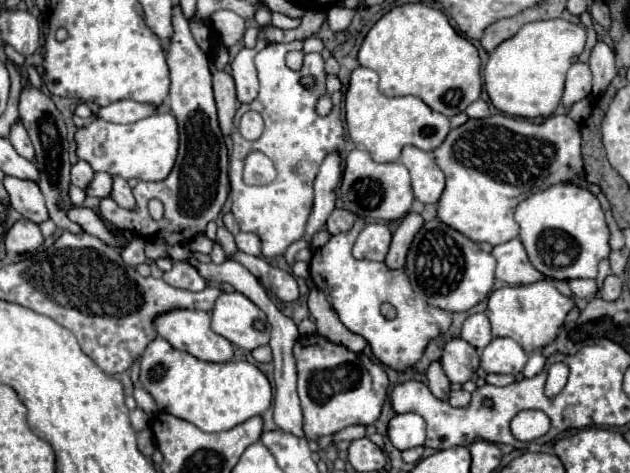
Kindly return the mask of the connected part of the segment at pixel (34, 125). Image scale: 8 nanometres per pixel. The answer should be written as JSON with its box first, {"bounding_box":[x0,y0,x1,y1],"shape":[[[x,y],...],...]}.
{"bounding_box":[19,86,83,234],"shape":[[[29,86],[29,88],[23,88],[23,92],[21,92],[19,116],[21,116],[21,122],[23,122],[25,130],[29,132],[33,148],[35,148],[35,166],[39,170],[39,188],[41,188],[41,192],[45,196],[49,218],[55,222],[55,226],[59,230],[67,230],[67,232],[73,232],[73,234],[83,232],[83,228],[67,216],[69,210],[73,208],[73,202],[69,198],[71,160],[69,160],[67,128],[65,128],[65,122],[63,122],[59,110],[55,108],[55,104],[51,102],[49,96],[45,96],[37,88]]]}

